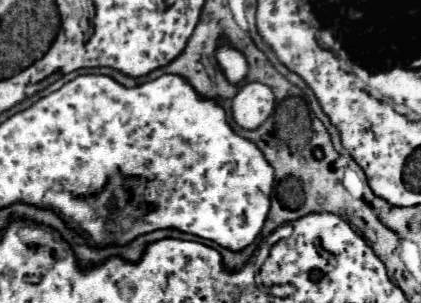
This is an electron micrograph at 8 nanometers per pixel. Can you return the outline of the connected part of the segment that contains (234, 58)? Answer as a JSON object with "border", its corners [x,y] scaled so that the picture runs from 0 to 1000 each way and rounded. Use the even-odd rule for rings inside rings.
{"border":[[[518,158],[513,165],[513,198],[518,198],[523,224],[532,231],[537,257],[551,277],[565,277],[565,271],[580,264],[584,238],[589,238],[589,218],[584,218],[580,185],[565,165],[556,165],[556,158]]]}

